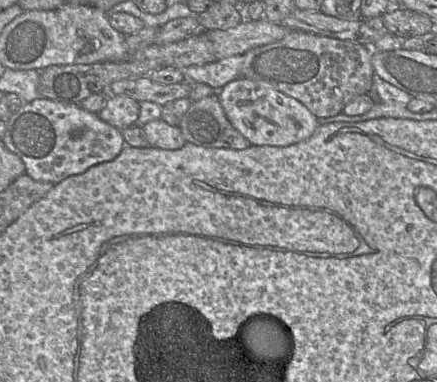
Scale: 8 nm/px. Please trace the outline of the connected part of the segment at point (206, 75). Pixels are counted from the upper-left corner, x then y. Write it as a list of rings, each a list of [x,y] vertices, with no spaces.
[[[234,55],[212,63],[191,66],[184,70],[186,81],[204,83],[214,92],[230,81],[242,77],[243,56]]]

